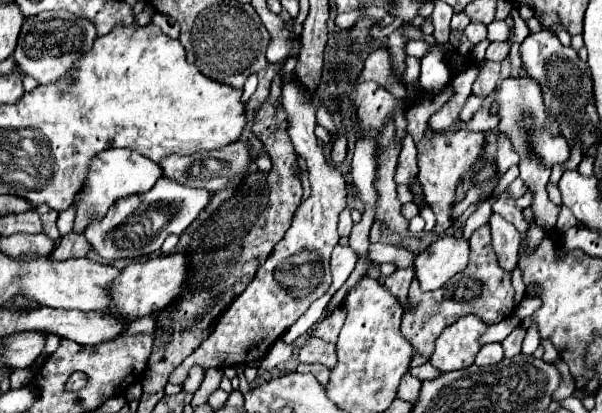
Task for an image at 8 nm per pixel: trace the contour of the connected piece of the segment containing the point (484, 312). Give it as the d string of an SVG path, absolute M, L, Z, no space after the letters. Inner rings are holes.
M482 225L472 233L470 247L472 247L470 265L462 273L458 273L450 281L446 281L446 285L442 285L440 289L422 291L418 285L418 279L414 277L414 281L410 285L410 303L414 303L414 311L404 313L402 327L400 327L402 337L406 337L406 341L414 349L414 353L422 353L422 355L430 357L438 335L448 325L456 323L464 315L474 313L474 315L482 317L486 323L498 323L504 317L514 313L514 287L510 281L510 273L504 271L498 263L498 257L492 249L488 225Z

